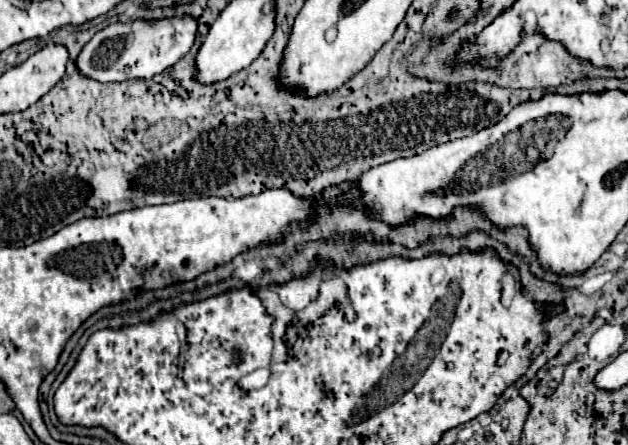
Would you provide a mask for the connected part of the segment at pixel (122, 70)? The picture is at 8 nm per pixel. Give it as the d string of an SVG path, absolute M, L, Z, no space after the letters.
M189 17L163 19L147 23L143 19L131 23L113 23L93 35L75 59L77 69L83 77L95 81L127 81L127 79L151 79L177 63L195 41L197 23Z

